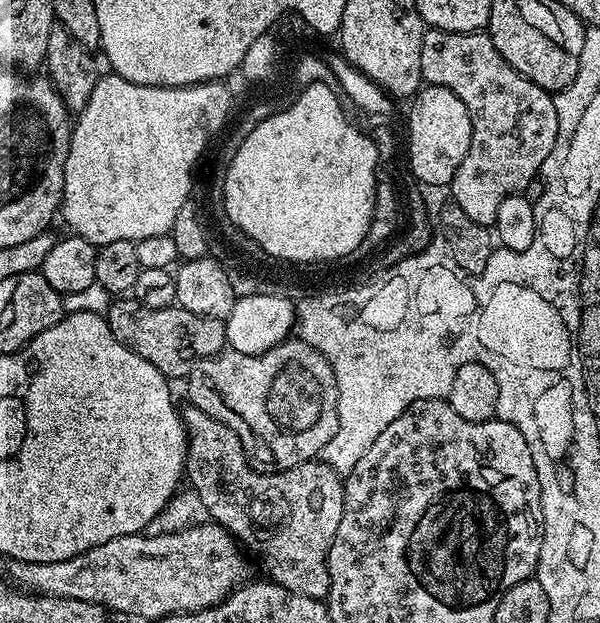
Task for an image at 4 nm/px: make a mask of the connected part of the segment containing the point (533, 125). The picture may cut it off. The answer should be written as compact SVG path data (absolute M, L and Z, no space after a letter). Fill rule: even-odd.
M426 28L419 63L422 82L455 91L455 95L463 99L467 115L471 115L471 147L467 147L467 155L463 155L463 163L459 163L459 171L455 171L453 176L452 204L475 219L475 223L492 226L499 215L499 203L508 197L524 194L525 188L533 180L538 180L547 155L551 155L551 147L555 147L559 119L555 115L554 94L519 75L519 71L499 55L495 43L485 31L448 33L442 29Z

